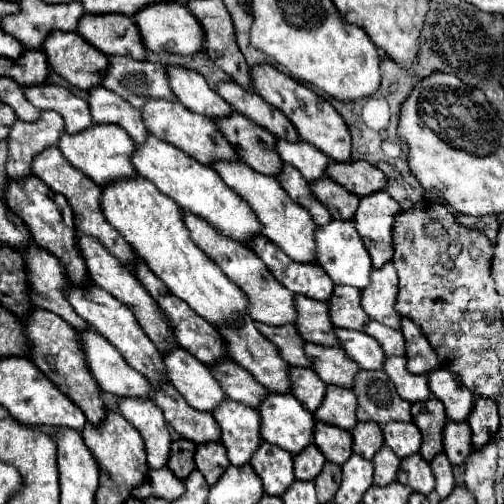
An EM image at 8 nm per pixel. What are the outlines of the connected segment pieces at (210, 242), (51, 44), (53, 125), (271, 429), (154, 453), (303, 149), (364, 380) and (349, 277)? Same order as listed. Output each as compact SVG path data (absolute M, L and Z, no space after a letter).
M184 213L184 223L190 229L192 241L222 269L222 273L234 281L238 287L242 287L242 291L246 291L246 295L250 295L250 315L254 321L272 325L272 327L282 327L286 323L296 323L296 295L292 291L286 291L286 287L282 287L282 283L278 283L274 279L274 275L270 275L268 267L262 263L262 259L258 259L258 255L254 255L252 249L244 247L242 243L236 243L228 237L218 235L208 223L204 223L204 219L194 217L192 213Z
M54 31L42 45L42 51L46 53L52 71L70 85L84 91L102 85L108 71L108 57L96 47L90 47L78 33Z
M42 111L36 123L16 121L8 137L8 163L6 173L12 179L26 179L32 175L30 161L46 147L56 147L64 135L64 119L56 111Z
M270 393L258 411L262 415L260 433L264 441L292 455L314 443L316 419L292 393Z
M120 399L120 413L142 435L150 469L166 467L166 459L170 459L172 437L162 411L150 401Z
M280 139L278 153L280 153L282 161L296 167L308 183L314 183L320 177L324 177L326 167L330 165L330 157L326 157L322 151L318 151L316 147L312 147L306 141L288 143L288 141Z
M360 371L354 379L352 391L358 399L358 421L376 421L376 423L390 423L390 421L412 421L410 403L406 403L396 391L394 383L390 383L384 371Z
M332 219L330 225L318 227L318 231L316 231L316 261L330 275L330 279L336 285L352 285L356 289L366 289L370 285L370 271L374 269L372 259L370 259L370 253L366 251L352 221Z

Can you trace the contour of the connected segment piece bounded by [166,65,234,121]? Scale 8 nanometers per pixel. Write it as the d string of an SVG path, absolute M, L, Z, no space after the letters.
M170 65L166 67L166 71L174 95L184 107L190 107L190 111L198 111L198 115L206 115L214 121L234 113L234 109L214 89L208 87L206 79L200 73Z

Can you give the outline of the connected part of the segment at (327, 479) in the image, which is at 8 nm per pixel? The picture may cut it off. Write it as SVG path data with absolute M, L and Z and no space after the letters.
M326 463L322 473L314 479L314 485L316 485L316 495L318 495L318 503L330 503L334 501L334 495L340 487L340 477L342 477L342 471L338 465L334 463Z

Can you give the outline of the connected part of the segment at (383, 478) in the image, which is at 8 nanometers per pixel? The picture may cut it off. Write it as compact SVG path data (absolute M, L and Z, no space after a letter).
M384 445L374 455L372 463L374 463L374 483L378 487L386 487L396 481L398 469L400 469L400 459L394 455L394 451L390 451L390 447Z

